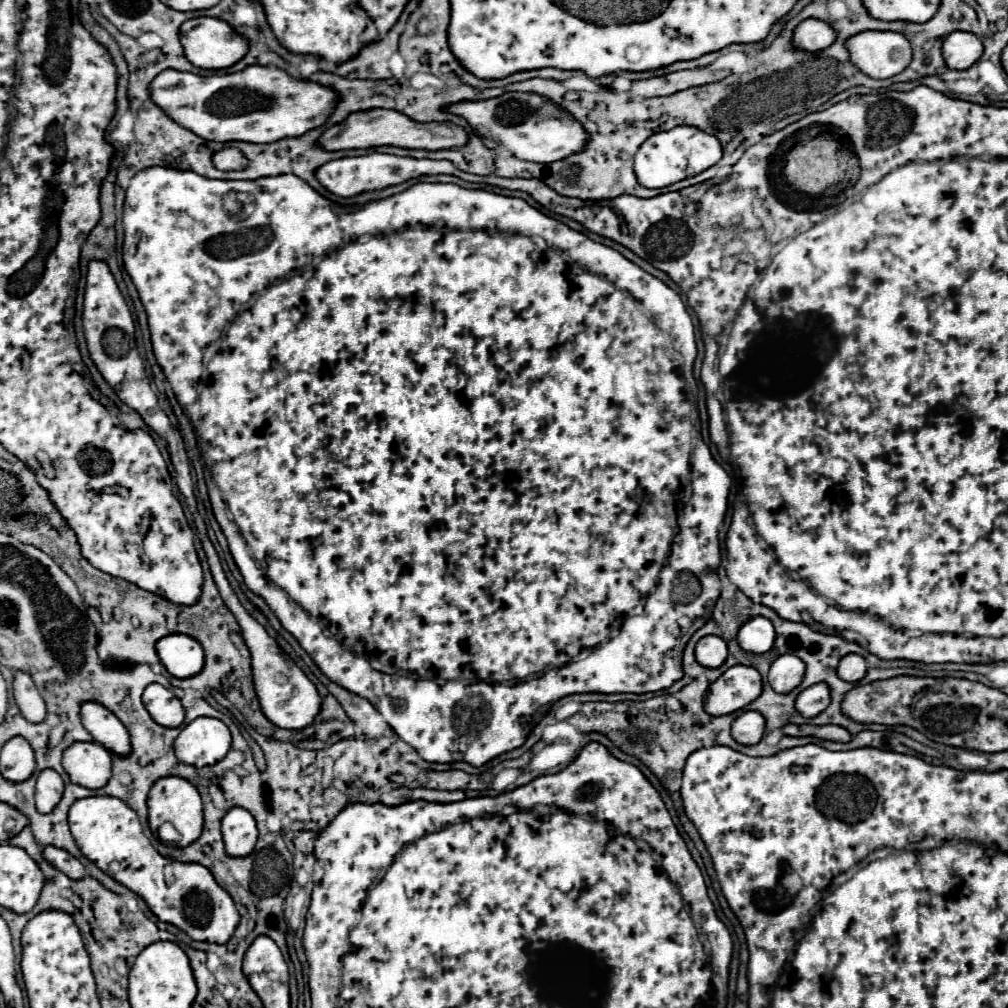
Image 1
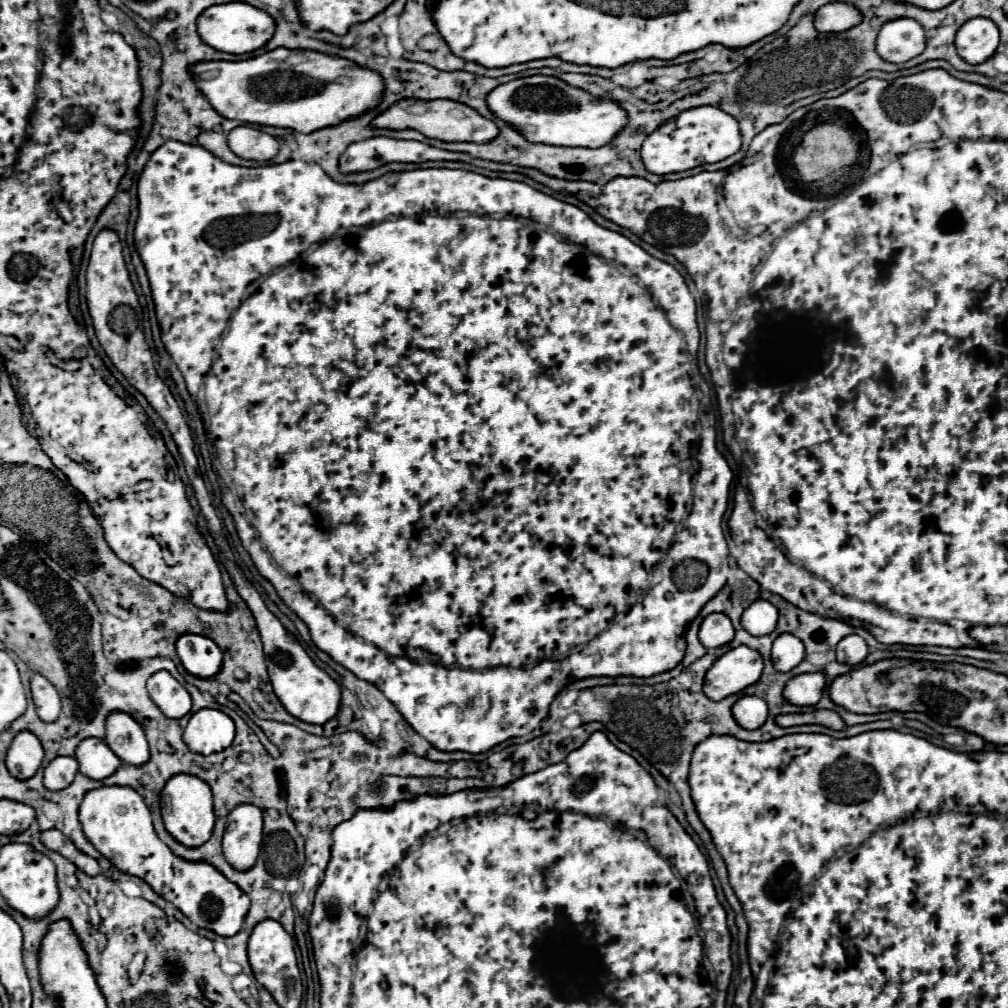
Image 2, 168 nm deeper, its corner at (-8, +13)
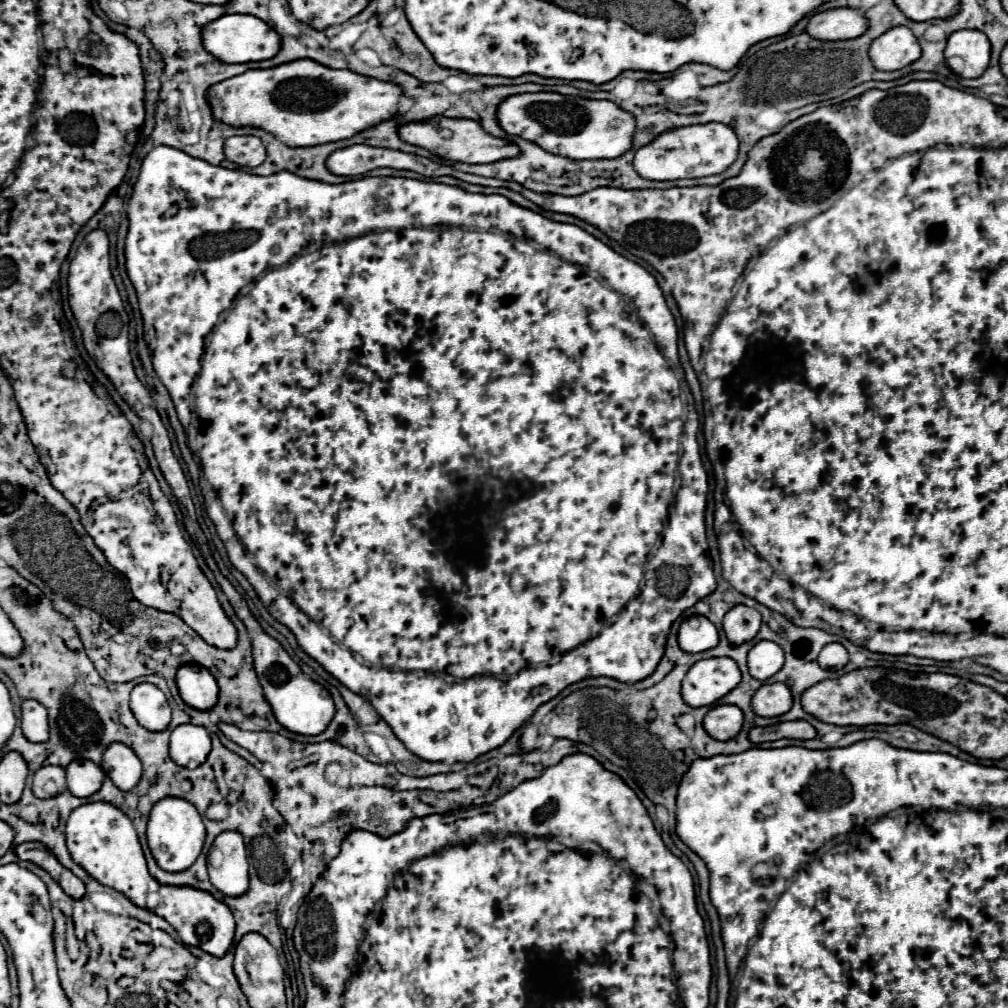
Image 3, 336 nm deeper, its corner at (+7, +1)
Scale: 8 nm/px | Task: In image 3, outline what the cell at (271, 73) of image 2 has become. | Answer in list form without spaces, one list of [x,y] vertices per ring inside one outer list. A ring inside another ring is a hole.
[[[298,59],[272,69],[252,69],[232,79],[226,79],[218,85],[212,85],[206,97],[218,121],[224,121],[234,127],[242,125],[260,127],[272,133],[274,137],[278,137],[284,145],[296,147],[296,145],[320,145],[320,143],[348,139],[360,131],[376,127],[382,121],[394,119],[400,113],[398,99],[402,97],[402,89],[396,83],[364,77],[348,69],[330,69],[312,59]]]

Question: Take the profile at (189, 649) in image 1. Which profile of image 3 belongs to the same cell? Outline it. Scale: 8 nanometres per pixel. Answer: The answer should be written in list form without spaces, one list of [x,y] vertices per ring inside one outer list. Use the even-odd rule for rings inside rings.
[[[184,665],[178,669],[176,683],[186,705],[198,711],[210,711],[216,705],[218,685],[208,669],[200,665]]]

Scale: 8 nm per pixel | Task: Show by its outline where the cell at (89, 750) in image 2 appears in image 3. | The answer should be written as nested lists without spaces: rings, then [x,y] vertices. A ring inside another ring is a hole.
[[[72,761],[66,767],[68,791],[76,797],[90,797],[102,787],[104,771],[92,761]]]

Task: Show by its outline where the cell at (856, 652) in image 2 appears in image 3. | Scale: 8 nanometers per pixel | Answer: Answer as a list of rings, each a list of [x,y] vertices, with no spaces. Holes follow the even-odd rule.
[[[828,643],[818,655],[822,669],[842,669],[848,663],[848,651],[840,643]]]

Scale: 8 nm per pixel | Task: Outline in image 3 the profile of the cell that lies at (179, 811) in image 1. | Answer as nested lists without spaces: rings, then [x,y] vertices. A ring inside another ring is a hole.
[[[178,797],[160,799],[152,807],[146,833],[148,833],[148,847],[152,851],[152,857],[156,859],[160,869],[170,871],[170,873],[188,869],[202,853],[204,839],[206,839],[206,829],[204,829],[202,817],[196,811],[196,807],[184,799],[178,799]]]

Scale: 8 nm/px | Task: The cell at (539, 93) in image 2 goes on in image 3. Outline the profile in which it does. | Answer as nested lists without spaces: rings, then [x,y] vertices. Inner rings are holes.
[[[524,93],[504,99],[498,107],[498,123],[510,135],[538,143],[554,155],[570,159],[616,159],[632,149],[636,117],[612,101],[566,97],[560,93]]]

